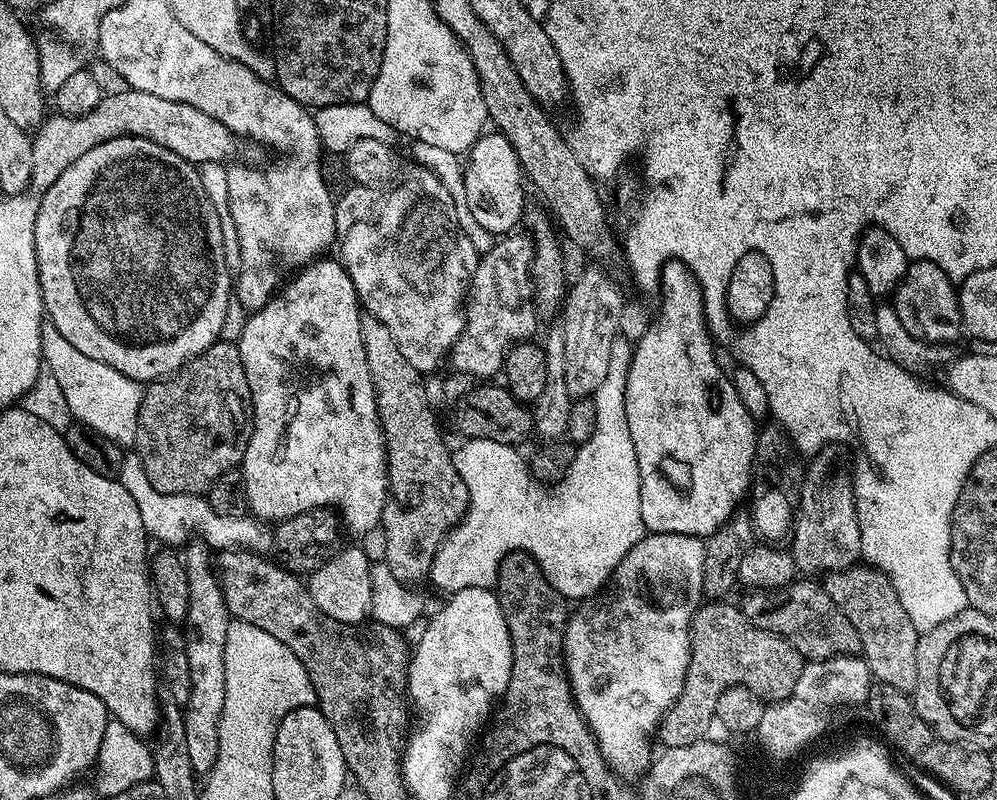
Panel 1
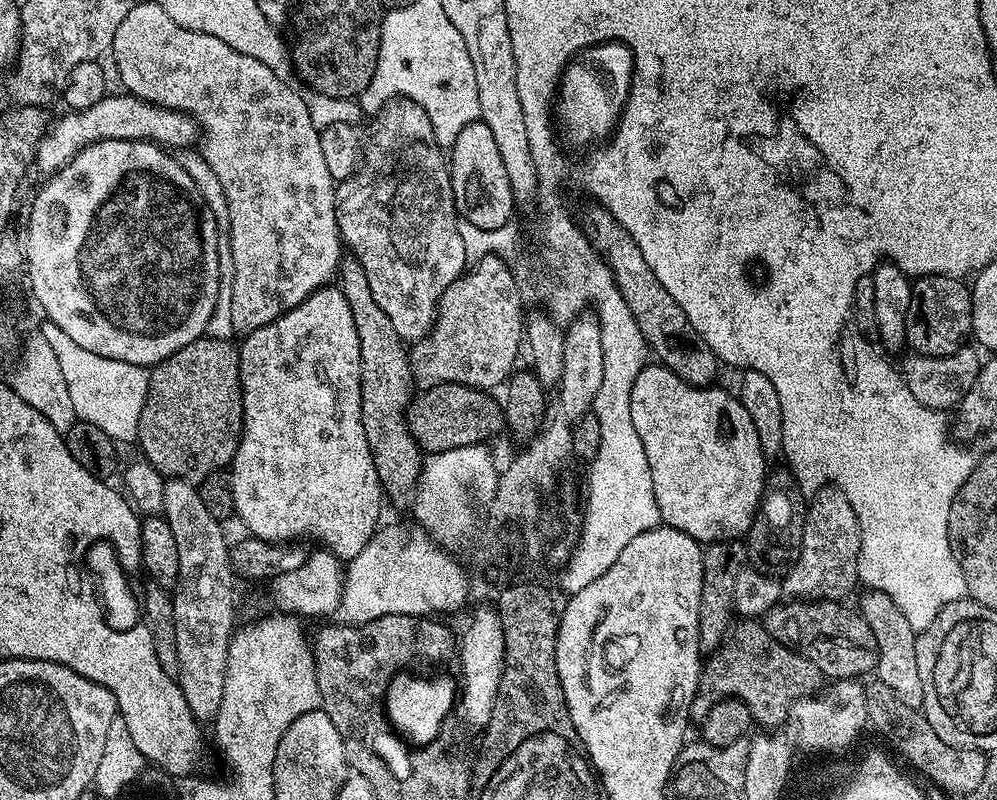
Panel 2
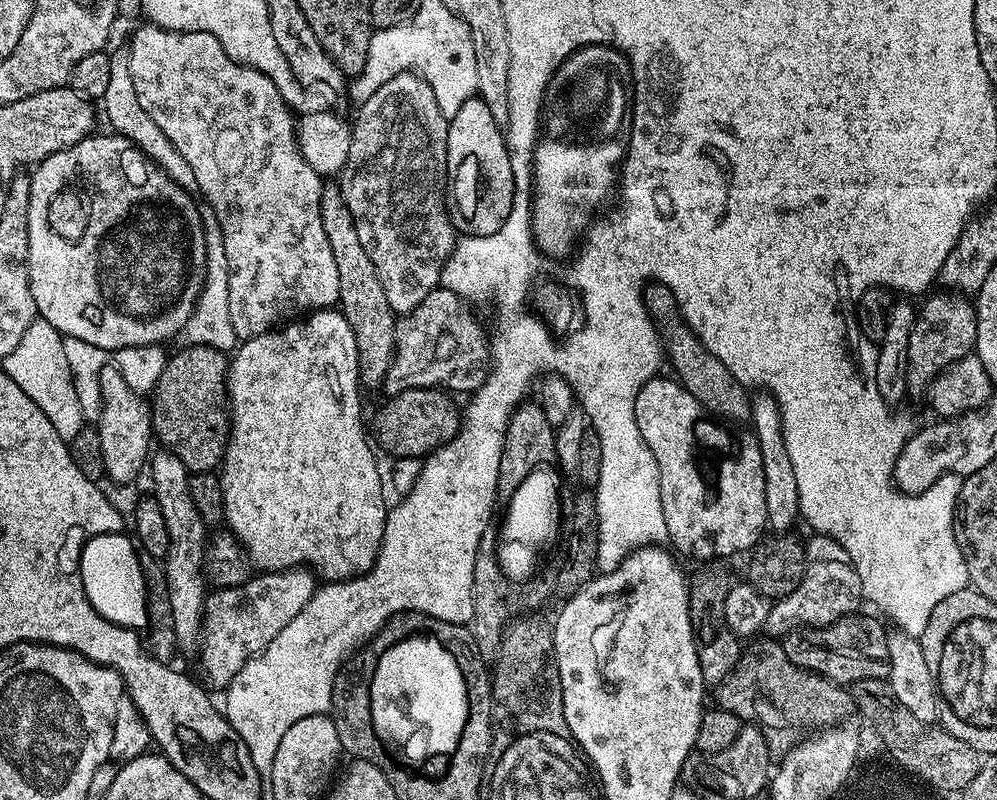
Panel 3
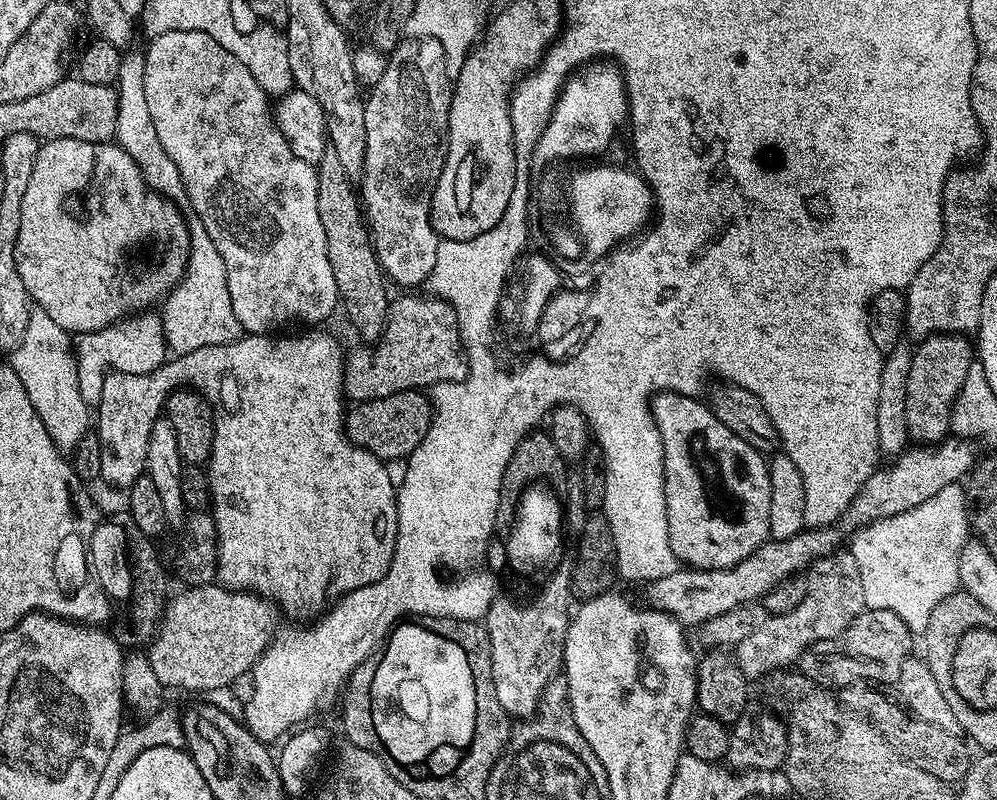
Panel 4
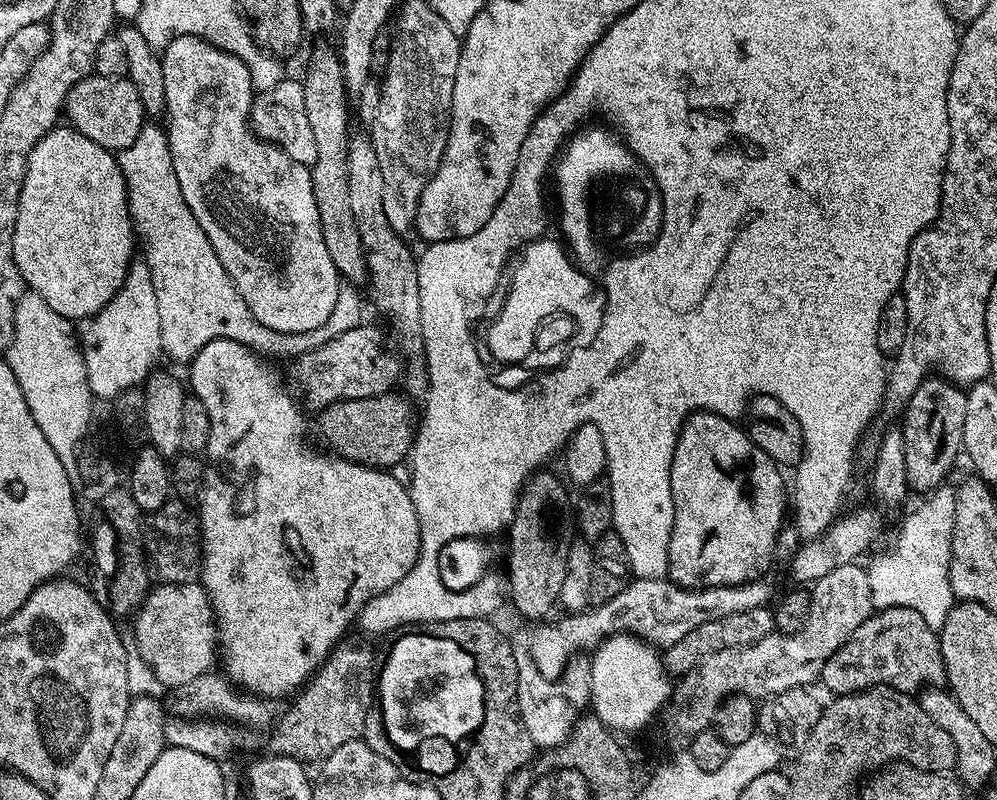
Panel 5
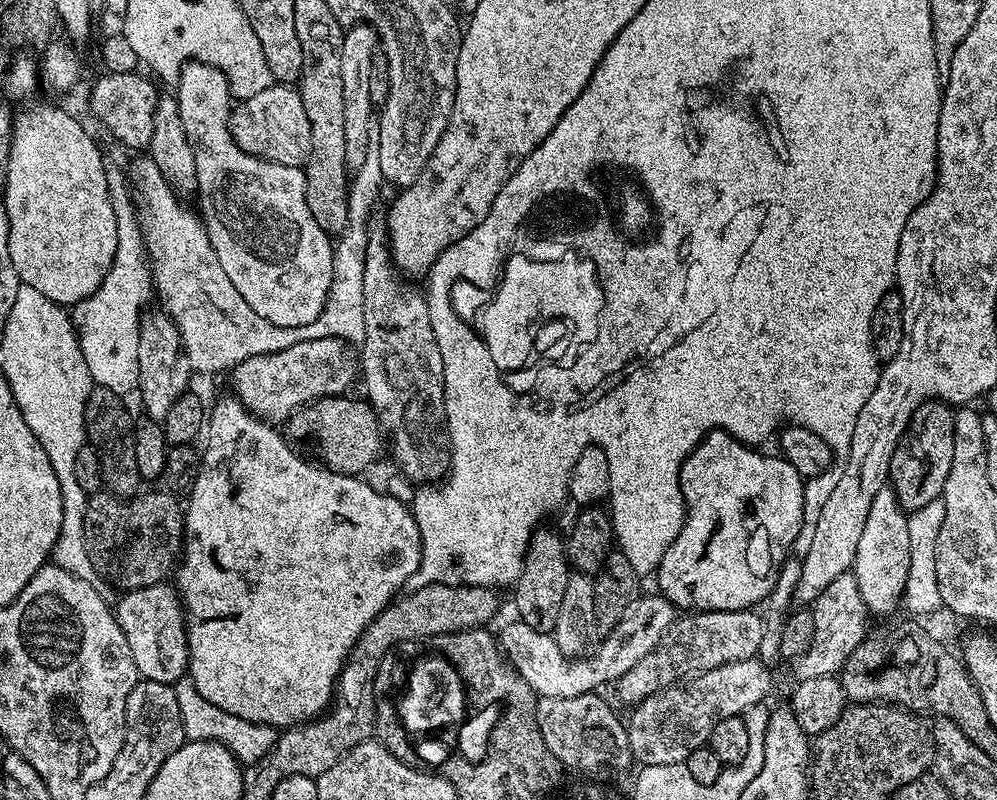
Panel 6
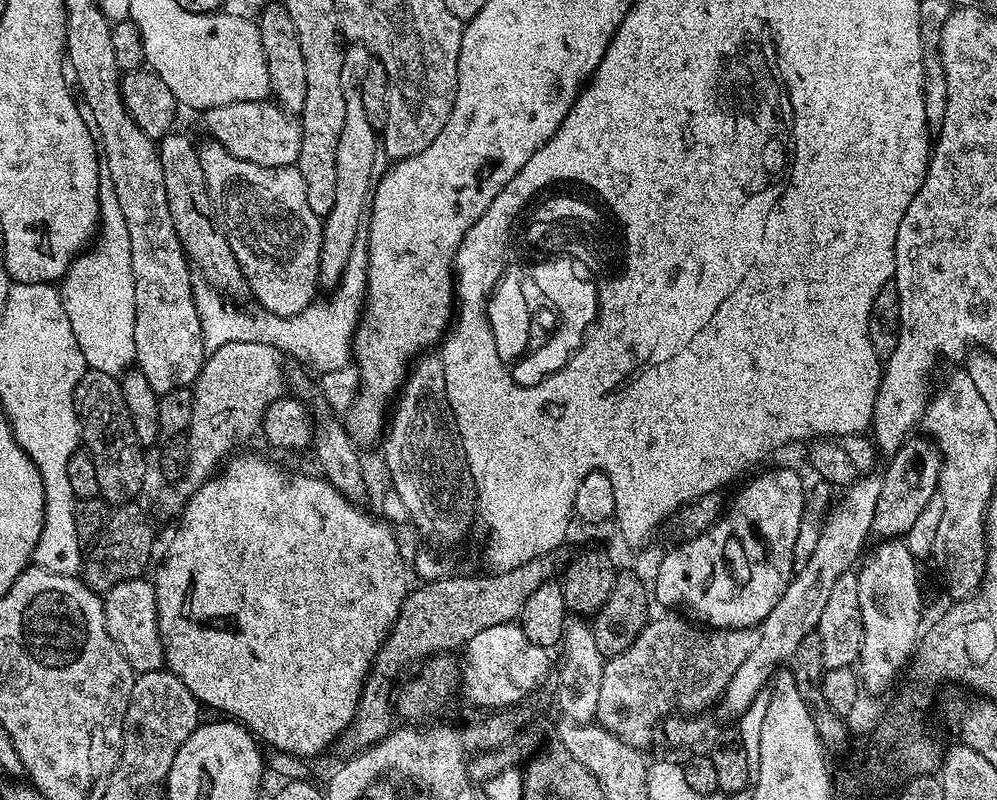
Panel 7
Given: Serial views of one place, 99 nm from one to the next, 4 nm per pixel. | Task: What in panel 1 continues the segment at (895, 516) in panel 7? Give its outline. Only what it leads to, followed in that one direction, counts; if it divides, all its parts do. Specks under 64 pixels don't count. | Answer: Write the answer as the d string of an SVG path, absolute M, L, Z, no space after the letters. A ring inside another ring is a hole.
M913 260L909 263L902 282L897 286L890 303L895 308L902 326L910 330L914 338L924 340L930 346L948 344L962 336L964 323L960 313L957 285L943 270L929 260Z

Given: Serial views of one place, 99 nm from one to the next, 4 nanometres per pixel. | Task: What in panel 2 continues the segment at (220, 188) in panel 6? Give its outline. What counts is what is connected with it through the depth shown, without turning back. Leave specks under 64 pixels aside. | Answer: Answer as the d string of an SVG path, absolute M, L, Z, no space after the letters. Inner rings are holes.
M138 2L130 10L130 14L122 18L122 26L118 26L118 34L114 34L110 59L116 63L116 72L124 83L122 88L125 93L132 93L138 99L148 100L158 107L184 112L199 124L202 139L199 141L198 151L206 158L206 162L210 162L210 170L218 174L218 182L222 182L222 190L230 214L230 250L234 254L234 286L232 287L234 298L230 302L230 314L234 318L236 329L251 330L266 326L279 318L282 313L289 312L291 308L297 308L310 294L331 285L342 259L340 227L336 224L337 181L333 180L329 168L326 167L326 158L322 156L321 129L318 124L316 128L307 102L291 88L293 85L287 80L278 78L278 74L274 74L270 66L262 66L258 58L250 58L250 54L242 54L226 46L222 38L214 38L210 34L198 34L194 30L186 30L178 26L178 22L174 22L174 18L170 18L170 14L166 14L166 10L162 10L162 6L158 6L155 2L148 2L148 4Z

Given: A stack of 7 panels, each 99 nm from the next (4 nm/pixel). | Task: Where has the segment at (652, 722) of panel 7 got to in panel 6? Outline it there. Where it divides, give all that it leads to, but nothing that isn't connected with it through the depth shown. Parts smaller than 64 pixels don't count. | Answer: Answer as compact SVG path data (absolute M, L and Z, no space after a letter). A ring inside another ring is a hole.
M750 608L726 610L725 612L701 612L696 610L691 614L693 616L681 615L675 619L672 625L665 630L665 634L656 648L646 654L640 662L630 666L630 670L626 670L626 674L622 674L618 681L618 687L620 687L621 698L628 703L628 706L641 704L648 696L668 688L671 684L681 683L681 681L691 677L693 674L714 670L718 666L729 664L735 660L751 660L757 655L761 645L763 628L756 610Z

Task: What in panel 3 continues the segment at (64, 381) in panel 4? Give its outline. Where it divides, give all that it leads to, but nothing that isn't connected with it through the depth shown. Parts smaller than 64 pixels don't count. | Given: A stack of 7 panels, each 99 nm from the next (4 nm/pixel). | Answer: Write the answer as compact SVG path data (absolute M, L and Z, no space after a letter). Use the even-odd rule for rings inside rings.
M37 319L26 326L26 334L18 341L18 346L6 354L2 371L26 393L26 398L46 414L50 426L58 433L58 438L70 442L78 430L86 427L82 406L78 403L78 390L74 390L74 378L70 374L70 362L66 362L64 336L50 322Z

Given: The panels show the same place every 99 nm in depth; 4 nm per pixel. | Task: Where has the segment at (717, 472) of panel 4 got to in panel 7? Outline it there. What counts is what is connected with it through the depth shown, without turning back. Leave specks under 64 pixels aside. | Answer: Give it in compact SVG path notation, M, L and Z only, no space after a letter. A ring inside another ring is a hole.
M772 468L769 472L764 472L761 476L756 476L736 497L732 500L732 505L727 505L726 511L721 515L716 523L710 525L702 534L698 534L693 540L680 542L677 548L672 548L660 560L660 565L656 568L656 588L654 584L654 600L660 604L665 604L665 609L680 610L687 613L693 621L705 626L714 628L755 628L764 623L765 618L778 606L778 598L786 590L786 586L792 581L794 575L794 541L798 538L799 524L802 522L804 501L806 499L806 486L800 481L800 476L792 468Z

